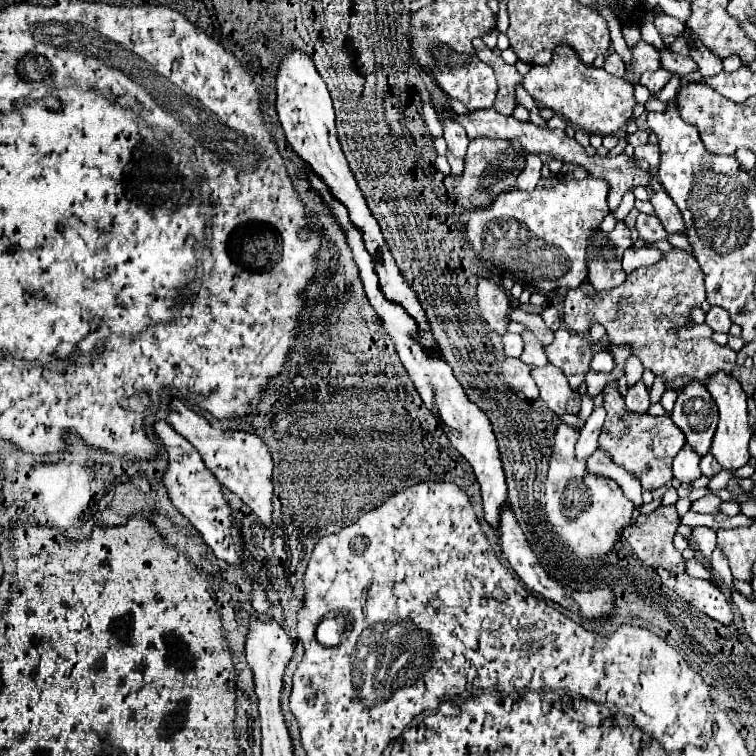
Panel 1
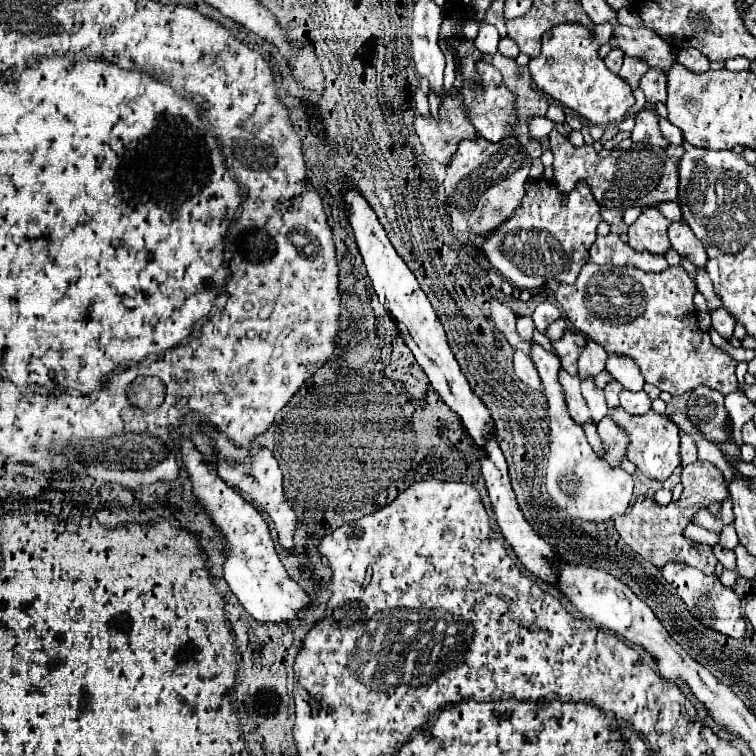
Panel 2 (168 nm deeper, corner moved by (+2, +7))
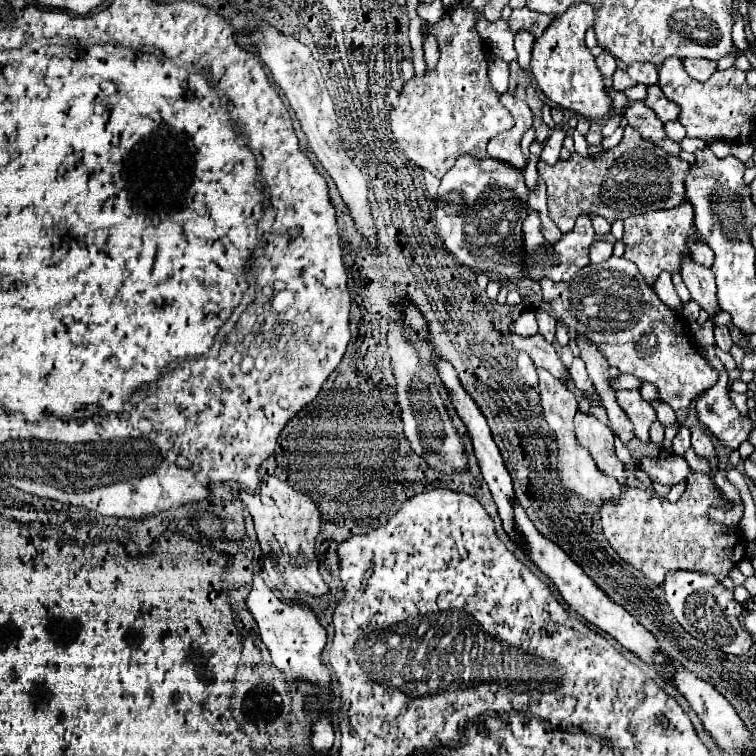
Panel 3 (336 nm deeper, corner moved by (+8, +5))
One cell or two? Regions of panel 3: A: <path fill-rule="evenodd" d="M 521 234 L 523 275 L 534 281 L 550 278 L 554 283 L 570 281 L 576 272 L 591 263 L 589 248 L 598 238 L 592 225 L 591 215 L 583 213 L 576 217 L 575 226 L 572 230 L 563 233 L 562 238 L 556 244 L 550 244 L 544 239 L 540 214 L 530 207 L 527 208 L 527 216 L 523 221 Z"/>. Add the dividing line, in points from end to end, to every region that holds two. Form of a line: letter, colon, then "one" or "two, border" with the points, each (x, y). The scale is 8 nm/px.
A: one

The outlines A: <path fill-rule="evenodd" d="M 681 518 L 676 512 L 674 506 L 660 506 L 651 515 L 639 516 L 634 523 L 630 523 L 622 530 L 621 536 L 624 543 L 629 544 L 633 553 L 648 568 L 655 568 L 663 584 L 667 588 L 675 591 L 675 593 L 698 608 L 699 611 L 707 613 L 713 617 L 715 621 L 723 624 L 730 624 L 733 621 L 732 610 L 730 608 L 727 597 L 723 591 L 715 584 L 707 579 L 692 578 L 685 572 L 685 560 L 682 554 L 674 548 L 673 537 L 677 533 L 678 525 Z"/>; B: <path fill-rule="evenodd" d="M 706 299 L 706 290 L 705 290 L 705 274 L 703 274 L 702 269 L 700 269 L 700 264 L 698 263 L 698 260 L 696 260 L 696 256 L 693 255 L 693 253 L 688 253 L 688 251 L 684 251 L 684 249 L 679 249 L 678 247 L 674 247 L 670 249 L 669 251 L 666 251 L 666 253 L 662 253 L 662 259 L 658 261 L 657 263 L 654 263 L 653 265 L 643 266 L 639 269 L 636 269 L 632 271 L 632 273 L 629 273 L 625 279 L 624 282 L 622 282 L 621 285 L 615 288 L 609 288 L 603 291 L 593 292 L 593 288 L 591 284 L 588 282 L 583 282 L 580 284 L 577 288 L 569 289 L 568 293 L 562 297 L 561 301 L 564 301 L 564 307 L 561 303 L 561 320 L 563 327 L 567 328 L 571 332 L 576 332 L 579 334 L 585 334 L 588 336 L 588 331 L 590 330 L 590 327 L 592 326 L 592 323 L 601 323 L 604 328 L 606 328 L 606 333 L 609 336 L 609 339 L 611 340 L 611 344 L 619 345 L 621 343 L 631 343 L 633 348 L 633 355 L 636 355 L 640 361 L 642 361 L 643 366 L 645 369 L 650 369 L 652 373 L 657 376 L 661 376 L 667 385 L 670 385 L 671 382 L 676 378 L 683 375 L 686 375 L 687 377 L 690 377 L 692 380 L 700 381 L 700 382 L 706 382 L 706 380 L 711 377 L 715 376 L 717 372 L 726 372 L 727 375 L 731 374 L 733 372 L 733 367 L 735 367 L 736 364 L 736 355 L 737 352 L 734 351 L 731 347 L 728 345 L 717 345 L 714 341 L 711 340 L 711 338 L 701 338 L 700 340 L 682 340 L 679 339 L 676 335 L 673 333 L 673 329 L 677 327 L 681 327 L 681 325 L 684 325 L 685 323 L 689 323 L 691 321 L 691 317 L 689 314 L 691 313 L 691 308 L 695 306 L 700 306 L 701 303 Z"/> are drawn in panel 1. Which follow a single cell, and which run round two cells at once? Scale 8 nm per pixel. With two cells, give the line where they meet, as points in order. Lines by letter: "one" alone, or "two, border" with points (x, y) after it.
A: two, border (655, 568), (660, 565), (673, 573), (684, 572)
B: one

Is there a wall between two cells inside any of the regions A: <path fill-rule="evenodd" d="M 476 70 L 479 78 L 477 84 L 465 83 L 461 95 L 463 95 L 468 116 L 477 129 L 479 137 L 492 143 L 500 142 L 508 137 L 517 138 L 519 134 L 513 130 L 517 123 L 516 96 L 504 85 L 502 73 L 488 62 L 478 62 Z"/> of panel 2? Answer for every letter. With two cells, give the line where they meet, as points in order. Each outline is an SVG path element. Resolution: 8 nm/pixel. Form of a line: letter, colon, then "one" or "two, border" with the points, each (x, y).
A: one

